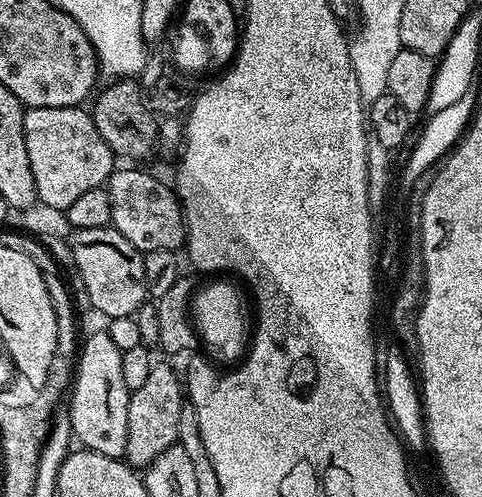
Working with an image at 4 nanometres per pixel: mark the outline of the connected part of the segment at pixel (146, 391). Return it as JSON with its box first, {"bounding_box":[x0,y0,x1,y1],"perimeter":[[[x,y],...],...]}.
{"bounding_box":[124,362,183,469],"perimeter":[[[154,362],[146,383],[135,389],[127,405],[127,449],[124,458],[129,467],[144,469],[167,448],[178,442],[177,430],[183,406],[183,379],[176,375],[167,364]]]}

